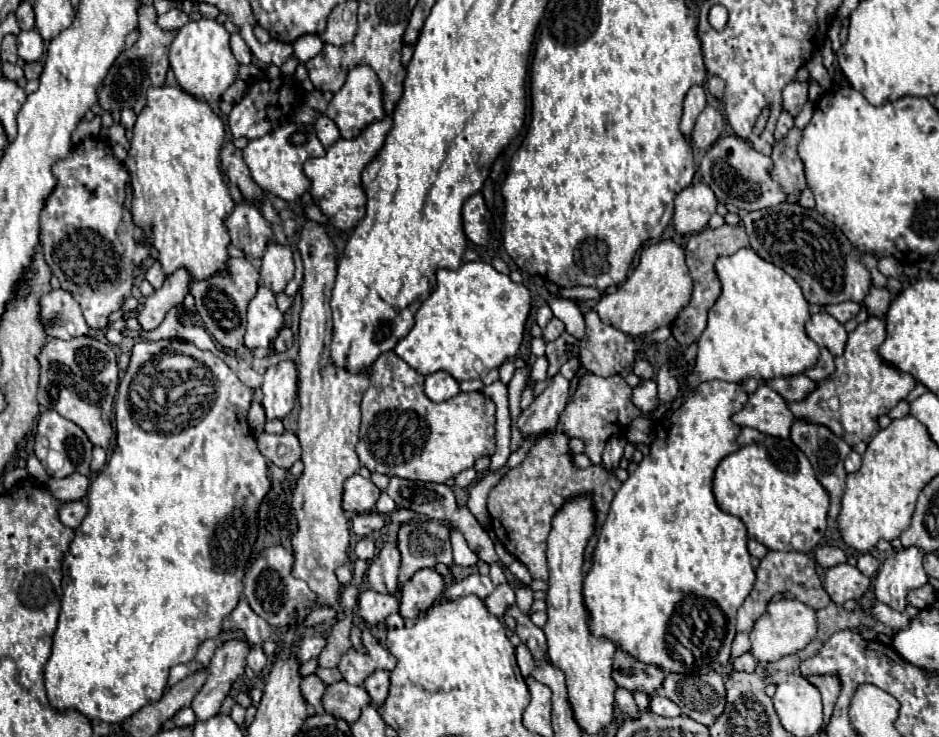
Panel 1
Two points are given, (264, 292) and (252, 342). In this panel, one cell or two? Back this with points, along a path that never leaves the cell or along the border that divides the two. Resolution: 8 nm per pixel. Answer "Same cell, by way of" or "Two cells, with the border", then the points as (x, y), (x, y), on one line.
Same cell, by way of (250, 331)

